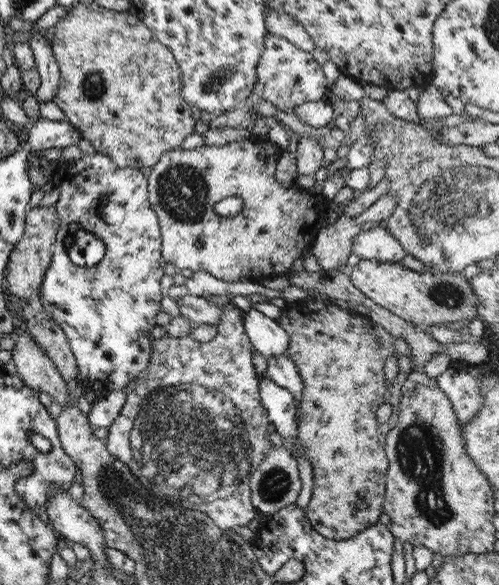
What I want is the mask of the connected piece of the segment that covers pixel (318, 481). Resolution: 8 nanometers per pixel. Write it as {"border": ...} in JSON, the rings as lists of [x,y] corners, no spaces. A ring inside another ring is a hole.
{"border":[[[317,299],[298,300],[292,302],[285,302],[284,306],[279,309],[280,315],[276,320],[277,325],[288,335],[288,349],[286,349],[286,356],[294,363],[298,375],[302,378],[302,394],[300,399],[297,399],[295,421],[297,427],[297,438],[300,445],[303,447],[304,457],[310,462],[310,468],[312,473],[313,488],[309,502],[306,505],[303,512],[310,522],[310,525],[317,531],[322,537],[332,540],[345,540],[354,537],[359,531],[370,527],[371,525],[378,523],[378,517],[383,513],[382,511],[382,498],[384,497],[385,476],[387,475],[387,457],[385,456],[384,442],[385,435],[396,425],[398,417],[398,403],[400,400],[400,389],[404,380],[408,378],[411,370],[411,362],[408,355],[394,355],[394,347],[392,346],[393,338],[386,332],[380,325],[372,322],[368,316],[363,316],[350,309],[342,309],[326,301],[320,301]],[[388,357],[396,357],[398,361],[398,371],[396,371],[396,377],[390,381],[390,386],[386,386],[384,383],[384,362]],[[380,404],[390,405],[392,409],[390,417],[386,422],[379,423],[376,420],[376,410]]]}

